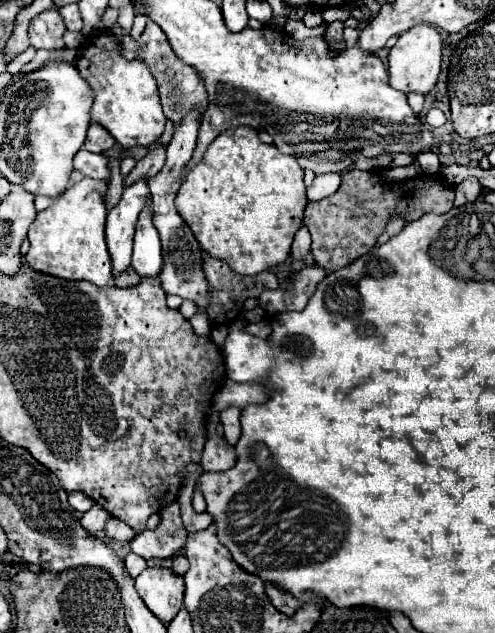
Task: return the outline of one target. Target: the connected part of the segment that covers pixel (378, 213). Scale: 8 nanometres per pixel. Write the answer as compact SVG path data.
M349 170L341 176L341 186L333 196L307 204L303 224L313 238L313 260L327 274L337 272L365 256L377 244L377 238L385 232L387 220L393 214L399 214L405 222L421 218L427 212L445 214L453 208L453 196L453 188L445 186L441 180L415 178L405 182L381 182L375 172Z

